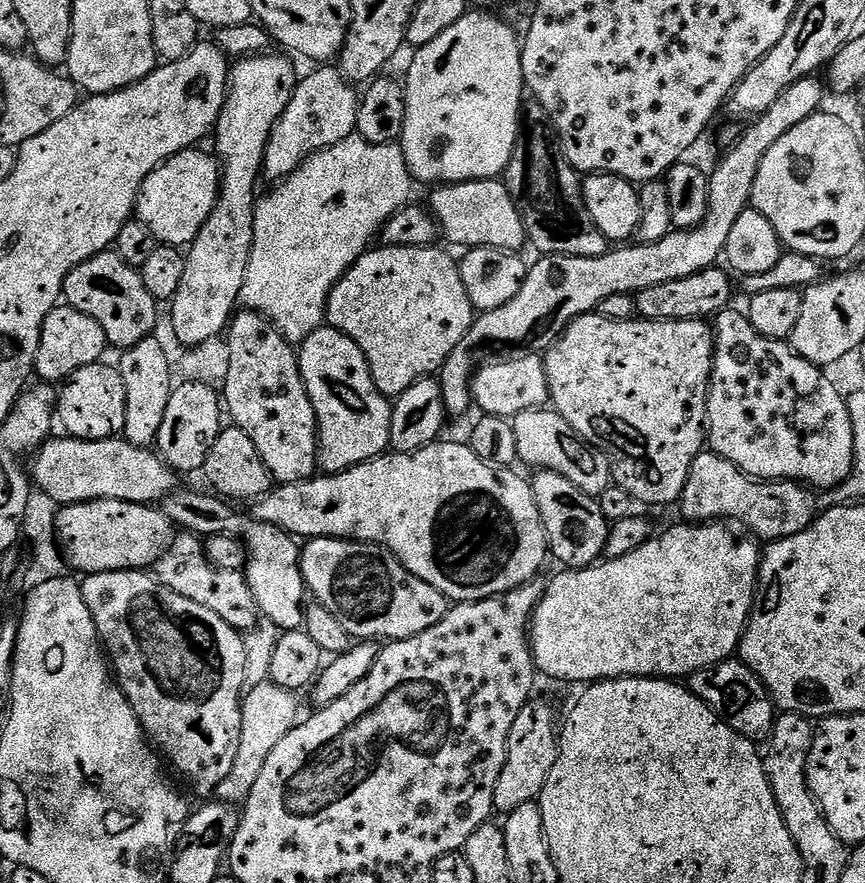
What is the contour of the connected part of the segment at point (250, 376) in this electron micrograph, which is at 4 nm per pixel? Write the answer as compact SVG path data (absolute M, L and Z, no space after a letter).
M247 310L237 311L233 315L226 332L226 341L230 348L230 368L222 385L222 400L227 415L228 412L232 415L231 423L250 434L250 442L258 446L258 454L262 454L262 462L266 462L276 484L312 479L318 472L316 415L300 373L297 349L265 316Z

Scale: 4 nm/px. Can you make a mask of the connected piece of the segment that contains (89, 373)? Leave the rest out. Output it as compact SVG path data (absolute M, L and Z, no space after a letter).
M108 362L99 364L91 364L90 366L82 366L82 370L78 370L74 375L66 381L63 381L62 387L58 392L58 424L65 428L67 435L73 440L110 440L119 437L126 426L126 386L120 377L119 367L108 365Z

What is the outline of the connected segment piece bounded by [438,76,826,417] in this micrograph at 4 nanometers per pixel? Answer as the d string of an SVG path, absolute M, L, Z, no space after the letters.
M803 76L770 105L770 110L755 117L749 123L752 125L741 131L736 143L717 162L716 169L711 169L708 177L708 213L700 227L674 230L653 244L632 242L627 246L616 246L598 258L541 255L540 261L527 269L518 294L510 298L506 306L498 306L498 310L479 313L473 319L472 329L466 338L462 338L450 358L446 358L438 373L445 413L449 417L464 416L468 407L473 407L472 378L481 363L480 356L487 352L500 352L511 344L521 344L525 353L547 353L572 321L595 313L602 301L610 298L610 294L635 294L662 282L690 278L690 274L713 267L719 261L716 259L724 256L724 247L734 222L738 222L738 214L751 205L754 178L758 176L762 158L766 158L766 150L770 150L782 134L790 134L798 122L806 122L806 118L821 111L823 104L820 103L824 96L826 84L823 79Z

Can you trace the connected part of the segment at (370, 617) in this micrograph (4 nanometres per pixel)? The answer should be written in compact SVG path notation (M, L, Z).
M317 536L303 545L300 554L300 569L309 593L316 595L315 603L330 610L351 636L360 642L391 642L414 638L422 630L430 630L448 612L450 601L432 584L422 582L393 552L386 551L379 544L370 544L359 540L335 540L333 536Z

